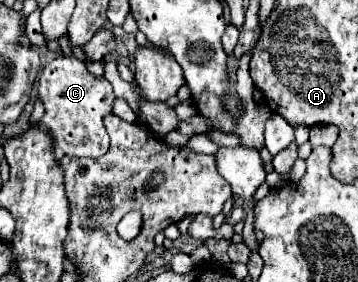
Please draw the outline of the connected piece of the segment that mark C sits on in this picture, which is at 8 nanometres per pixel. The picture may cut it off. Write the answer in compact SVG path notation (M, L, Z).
M58 58L56 62L48 62L46 68L40 72L40 80L38 80L38 98L42 100L46 112L42 116L42 128L50 134L52 144L58 152L68 154L68 156L92 156L98 158L102 154L108 152L108 132L102 124L104 114L112 112L112 102L114 102L114 92L112 92L112 84L106 78L98 78L88 74L84 62L76 60L76 58Z

